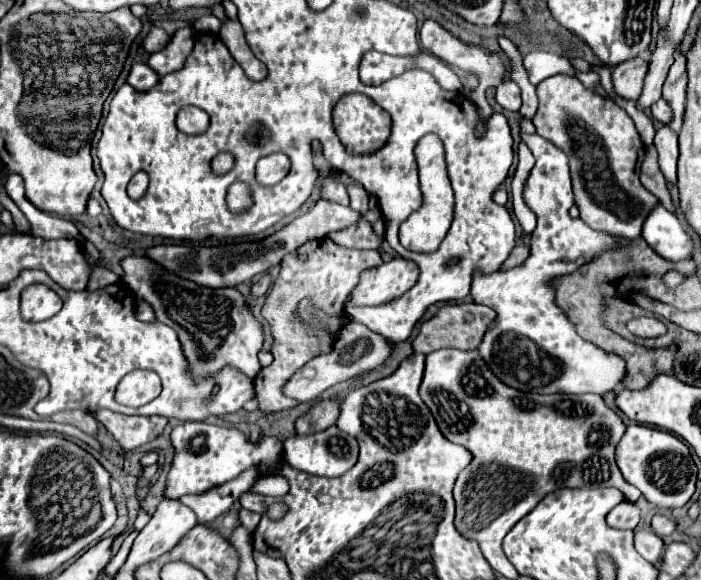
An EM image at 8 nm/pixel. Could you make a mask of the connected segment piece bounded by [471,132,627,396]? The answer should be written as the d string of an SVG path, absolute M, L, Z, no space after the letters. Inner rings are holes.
M519 132L519 136L535 156L535 166L525 180L523 200L535 212L537 228L531 234L531 252L523 264L503 272L477 272L473 276L473 300L477 304L491 306L497 312L495 322L485 332L479 352L493 374L511 388L523 392L531 392L535 388L537 394L591 392L603 396L625 380L625 360L617 354L605 352L577 334L575 324L555 302L553 280L577 272L581 266L591 262L591 258L607 250L619 248L621 238L607 232L595 232L583 220L571 218L569 209L574 204L574 194L569 158L563 154L563 150L539 134ZM527 340L531 346L535 346L535 350L545 352L527 352Z

